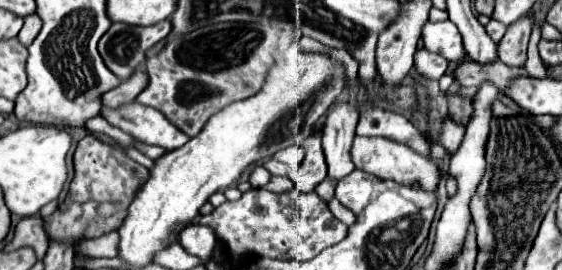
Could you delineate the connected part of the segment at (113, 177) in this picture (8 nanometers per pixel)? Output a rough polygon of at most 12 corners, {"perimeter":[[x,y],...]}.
{"perimeter":[[92,135],[79,141],[51,239],[119,229],[149,171]]}

